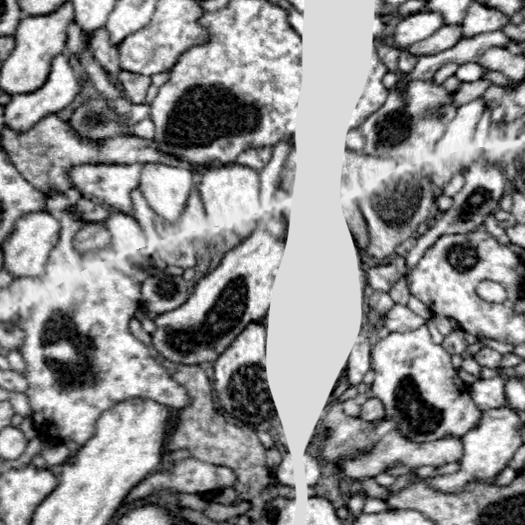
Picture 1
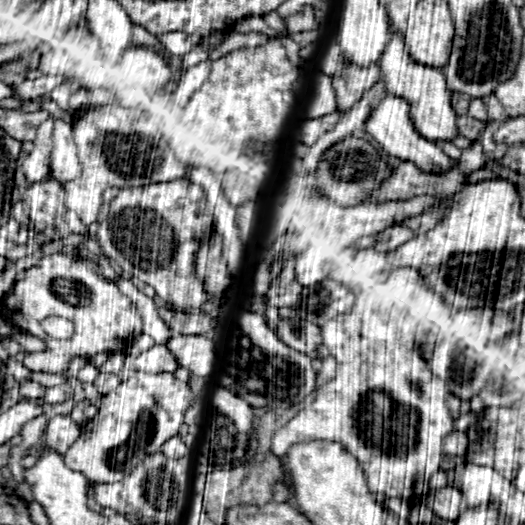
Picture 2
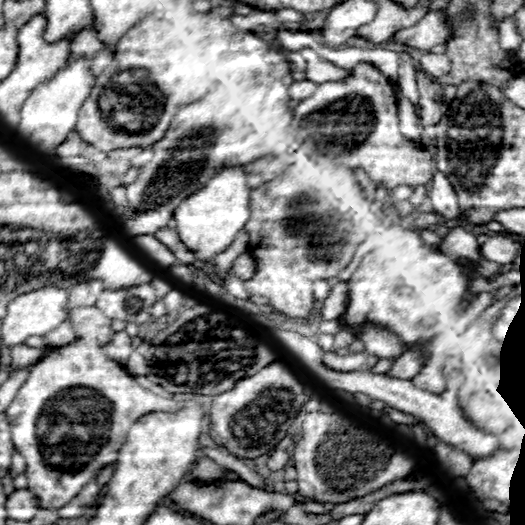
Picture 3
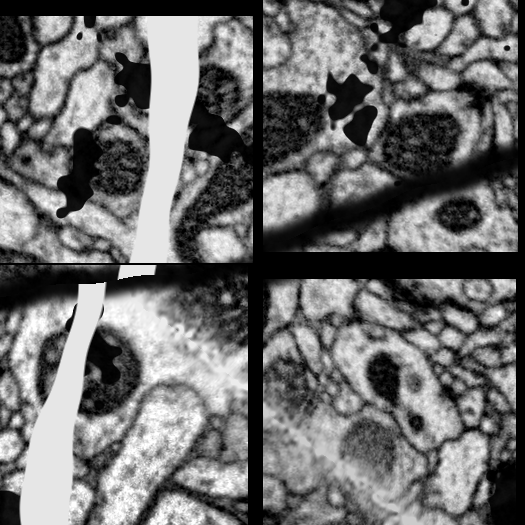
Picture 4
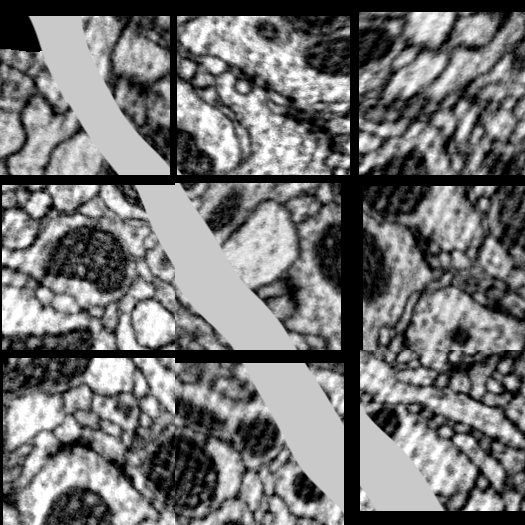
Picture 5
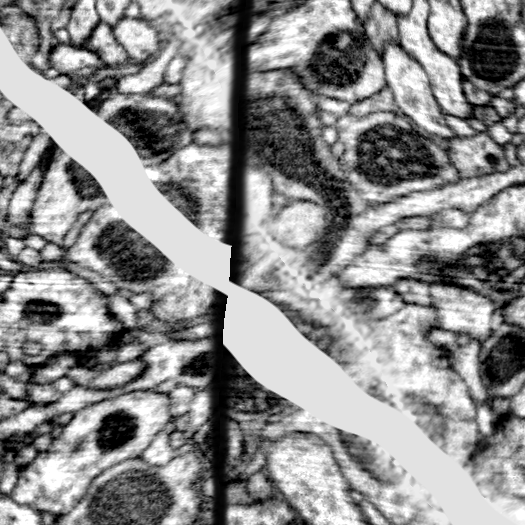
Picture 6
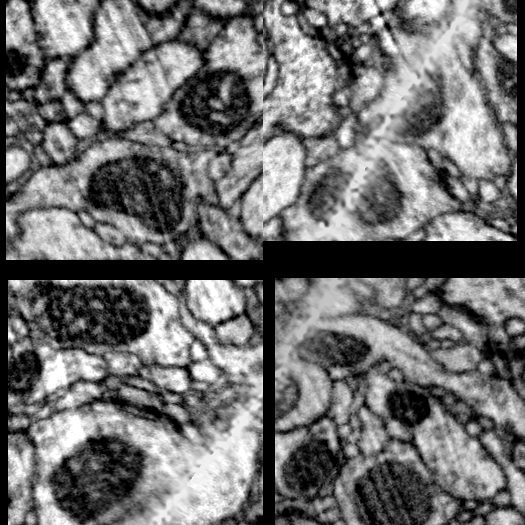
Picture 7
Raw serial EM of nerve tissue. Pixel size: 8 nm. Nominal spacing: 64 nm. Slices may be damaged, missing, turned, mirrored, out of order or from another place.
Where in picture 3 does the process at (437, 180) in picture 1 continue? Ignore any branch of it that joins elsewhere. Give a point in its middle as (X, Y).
(358, 121)

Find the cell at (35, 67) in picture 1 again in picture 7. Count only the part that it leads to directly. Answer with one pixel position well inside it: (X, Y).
(128, 27)

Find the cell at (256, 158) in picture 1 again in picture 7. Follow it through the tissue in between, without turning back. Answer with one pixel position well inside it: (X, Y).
(321, 149)

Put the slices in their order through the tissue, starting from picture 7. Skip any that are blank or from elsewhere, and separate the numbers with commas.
7, 5, 3, 6, 4, 2, 1

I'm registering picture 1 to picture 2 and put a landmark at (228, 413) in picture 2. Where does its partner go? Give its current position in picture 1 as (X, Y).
(231, 375)

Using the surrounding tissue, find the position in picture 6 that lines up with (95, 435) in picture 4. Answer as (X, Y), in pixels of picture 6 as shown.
(381, 492)

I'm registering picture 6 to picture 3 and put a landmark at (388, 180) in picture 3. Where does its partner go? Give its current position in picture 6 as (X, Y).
(46, 230)

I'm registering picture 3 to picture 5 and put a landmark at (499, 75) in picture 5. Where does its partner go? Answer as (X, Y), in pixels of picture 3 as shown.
(430, 25)

